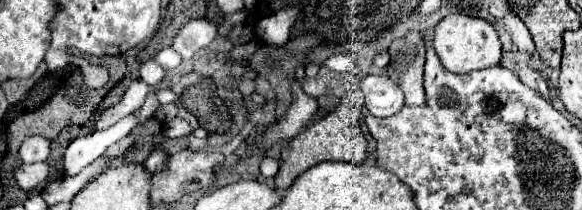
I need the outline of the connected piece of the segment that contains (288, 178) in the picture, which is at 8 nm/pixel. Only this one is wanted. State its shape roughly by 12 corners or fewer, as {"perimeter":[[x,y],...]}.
{"perimeter":[[361,90],[281,152],[283,194],[307,168],[365,160]]}

